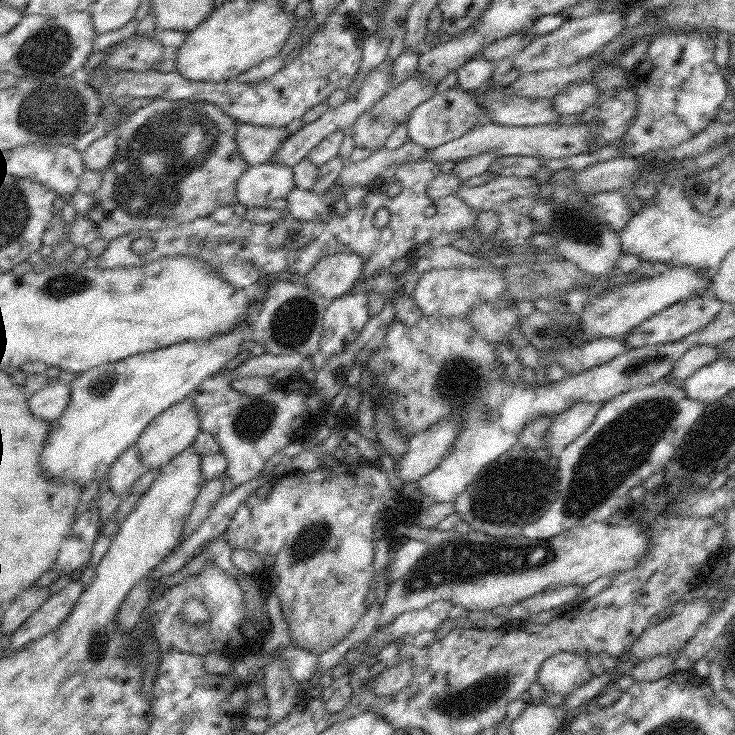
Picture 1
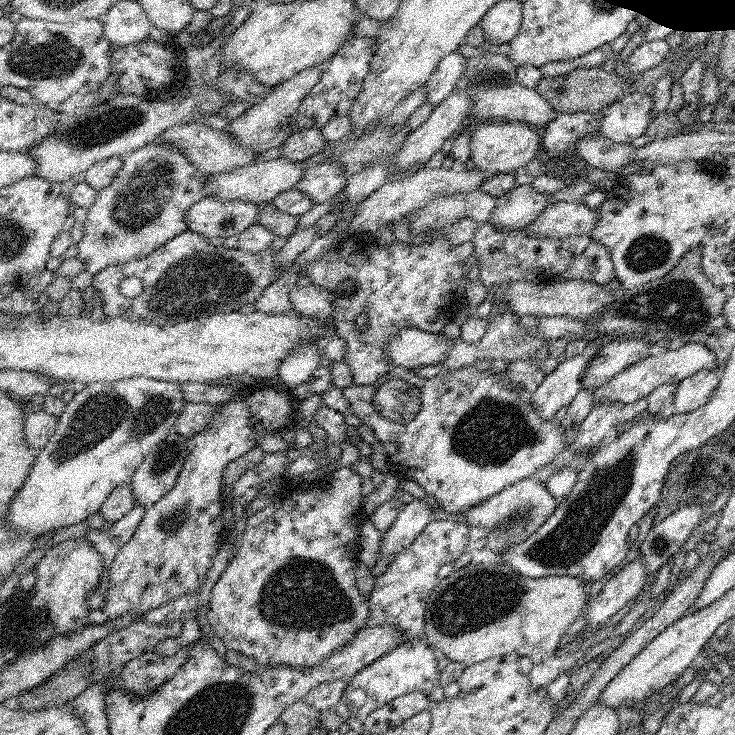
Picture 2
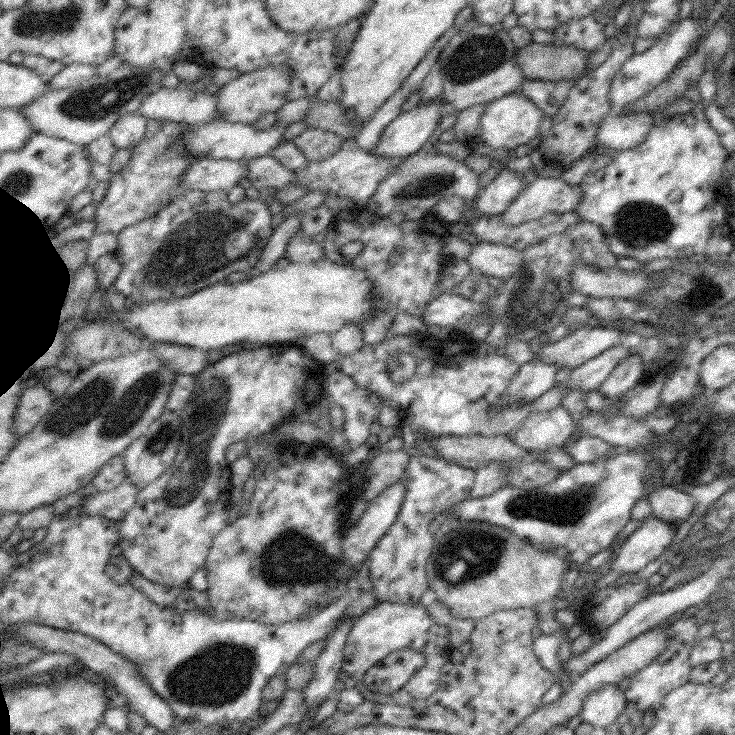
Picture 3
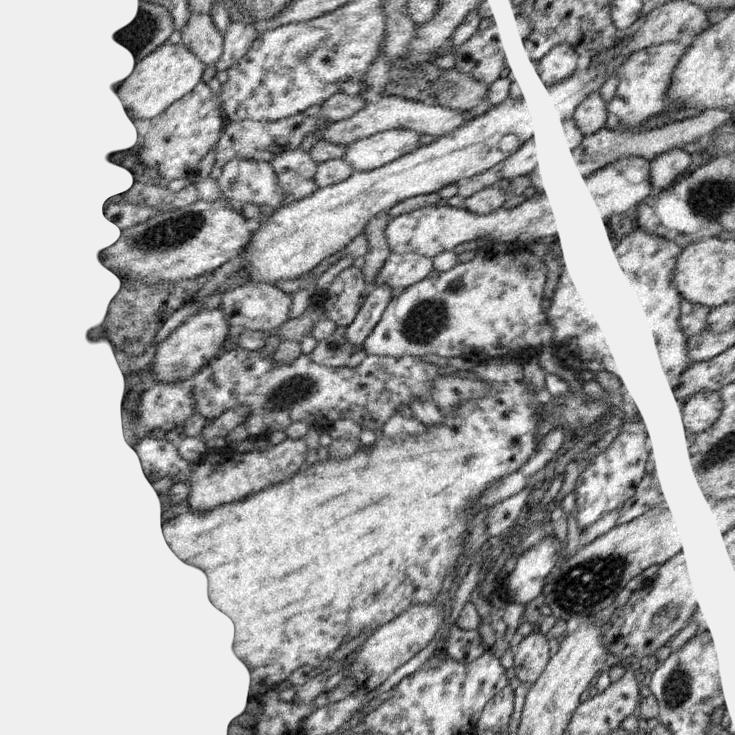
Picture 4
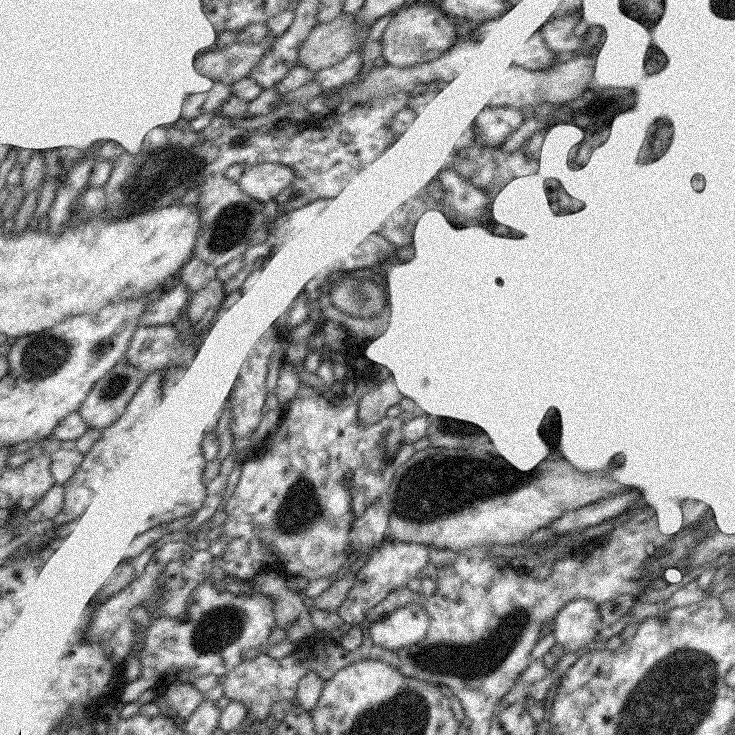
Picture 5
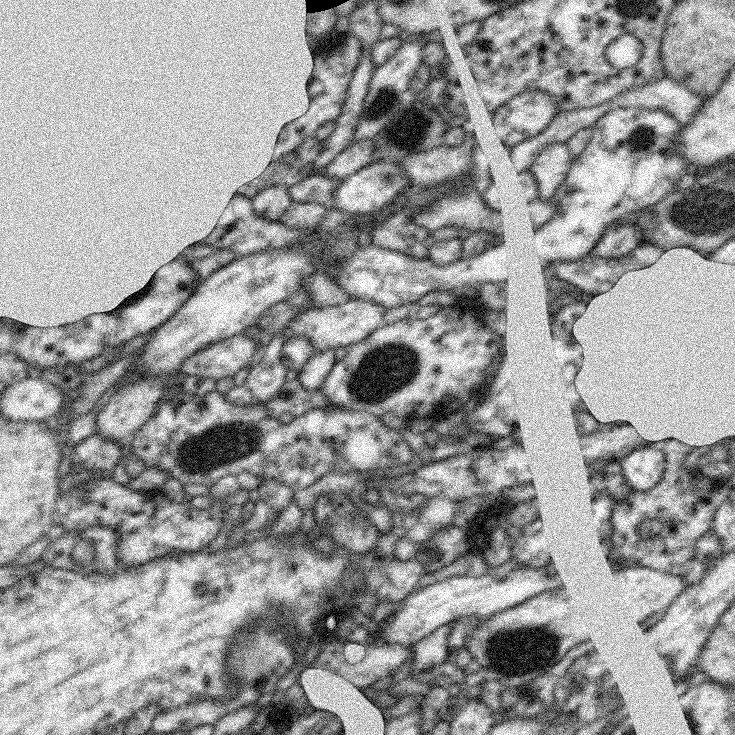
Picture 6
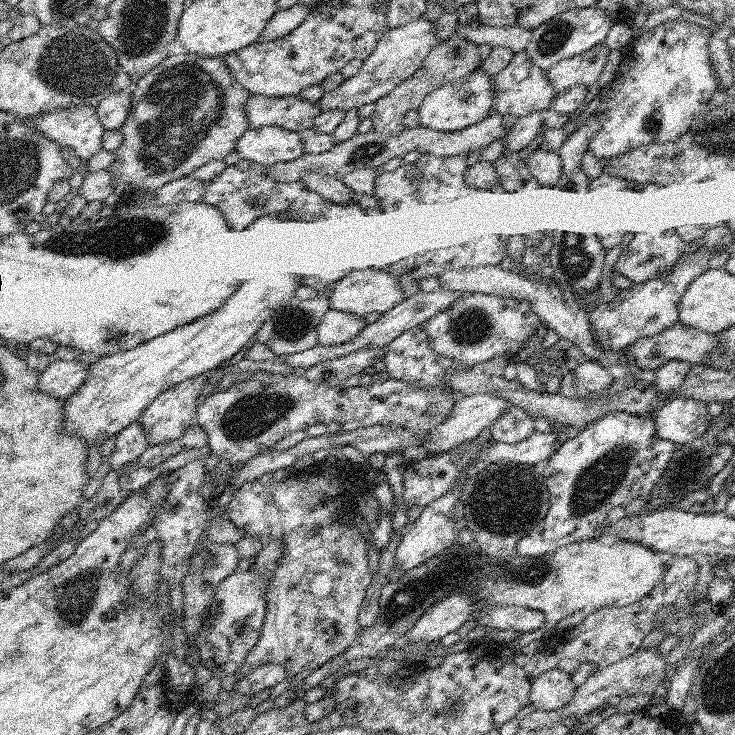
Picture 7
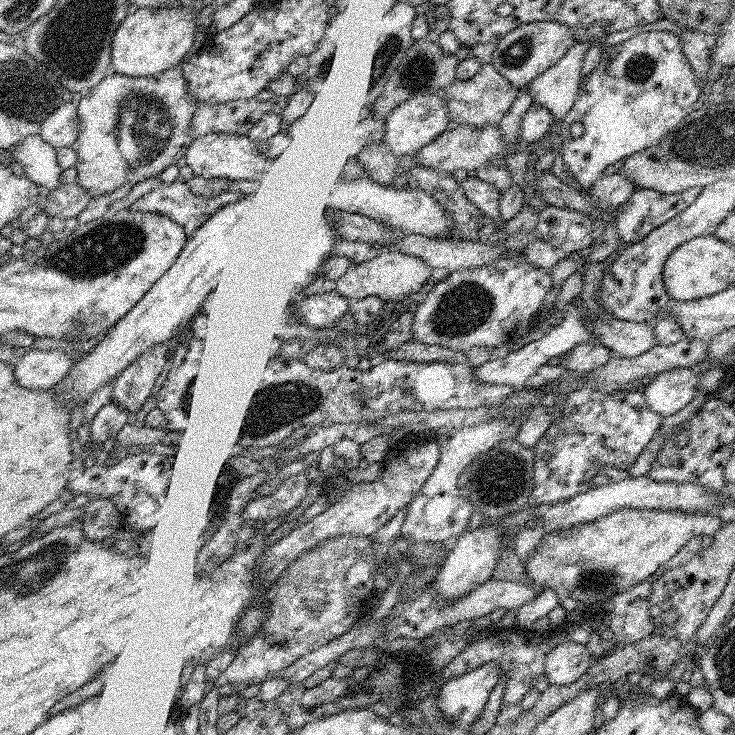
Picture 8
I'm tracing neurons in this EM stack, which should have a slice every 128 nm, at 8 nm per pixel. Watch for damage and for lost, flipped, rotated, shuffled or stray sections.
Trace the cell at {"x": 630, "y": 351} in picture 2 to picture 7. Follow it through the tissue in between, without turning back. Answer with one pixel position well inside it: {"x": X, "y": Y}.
{"x": 678, "y": 343}

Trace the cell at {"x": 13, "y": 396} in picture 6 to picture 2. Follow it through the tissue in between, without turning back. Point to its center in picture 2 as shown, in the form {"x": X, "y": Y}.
{"x": 40, "y": 427}

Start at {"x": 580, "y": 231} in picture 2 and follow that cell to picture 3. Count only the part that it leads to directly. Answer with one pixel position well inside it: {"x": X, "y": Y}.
{"x": 546, "y": 197}

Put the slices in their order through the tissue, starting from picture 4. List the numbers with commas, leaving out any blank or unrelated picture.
4, 6, 8, 7, 1, 5, 2, 3

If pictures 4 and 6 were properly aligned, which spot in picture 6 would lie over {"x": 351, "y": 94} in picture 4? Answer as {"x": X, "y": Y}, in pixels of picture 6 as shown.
{"x": 330, "y": 137}

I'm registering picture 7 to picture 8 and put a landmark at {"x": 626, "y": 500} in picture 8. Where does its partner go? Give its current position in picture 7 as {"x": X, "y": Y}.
{"x": 626, "y": 530}

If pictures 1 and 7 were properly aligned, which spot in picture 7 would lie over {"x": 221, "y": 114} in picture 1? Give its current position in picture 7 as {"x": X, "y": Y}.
{"x": 223, "y": 77}

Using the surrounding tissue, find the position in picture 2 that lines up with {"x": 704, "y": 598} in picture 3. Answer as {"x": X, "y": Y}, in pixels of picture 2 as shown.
{"x": 699, "y": 622}

